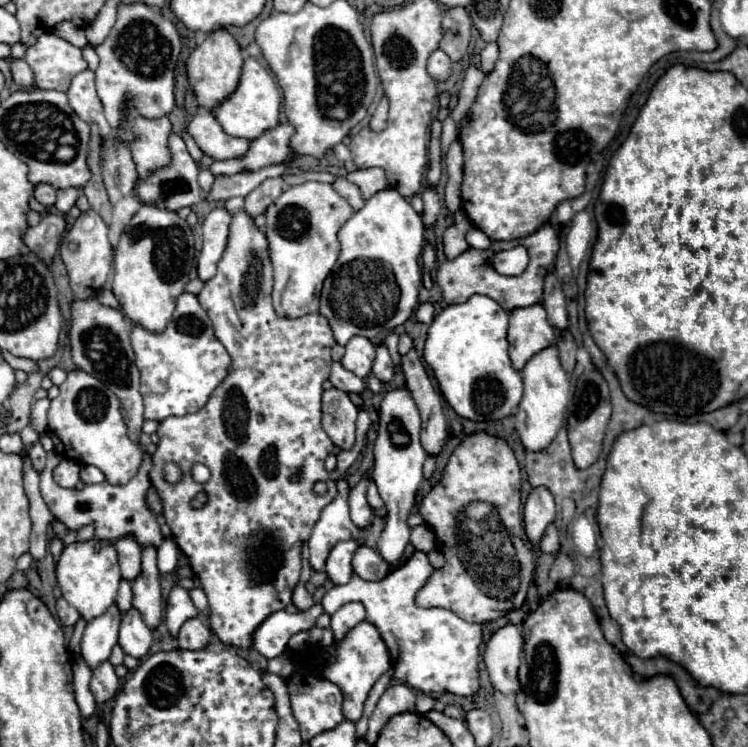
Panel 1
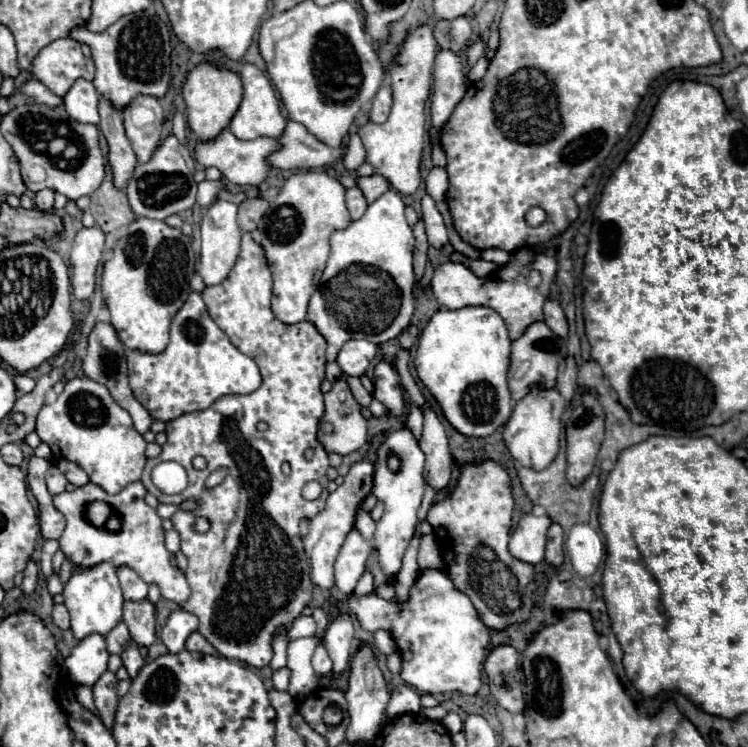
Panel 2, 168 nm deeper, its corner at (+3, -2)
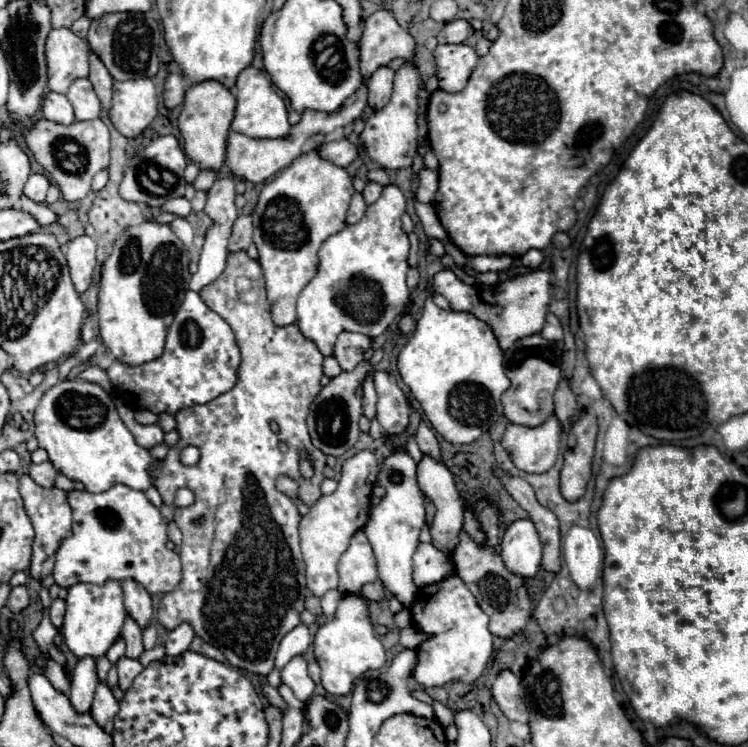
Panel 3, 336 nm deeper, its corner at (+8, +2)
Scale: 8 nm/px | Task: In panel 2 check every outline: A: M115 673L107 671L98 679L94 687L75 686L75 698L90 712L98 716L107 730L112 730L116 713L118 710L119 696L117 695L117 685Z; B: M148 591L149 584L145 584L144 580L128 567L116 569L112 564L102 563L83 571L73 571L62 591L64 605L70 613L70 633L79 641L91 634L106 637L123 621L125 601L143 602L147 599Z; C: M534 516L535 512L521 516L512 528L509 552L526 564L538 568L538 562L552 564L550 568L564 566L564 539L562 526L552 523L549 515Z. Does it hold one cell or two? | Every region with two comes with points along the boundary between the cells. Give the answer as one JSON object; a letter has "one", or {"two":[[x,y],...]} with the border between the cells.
{"A":{"two":[[92,688],[93,703],[99,717]]},"B":{"two":[[117,569],[116,575],[122,597],[125,600]]},"C":{"two":[[553,523],[547,528],[544,563]]}}

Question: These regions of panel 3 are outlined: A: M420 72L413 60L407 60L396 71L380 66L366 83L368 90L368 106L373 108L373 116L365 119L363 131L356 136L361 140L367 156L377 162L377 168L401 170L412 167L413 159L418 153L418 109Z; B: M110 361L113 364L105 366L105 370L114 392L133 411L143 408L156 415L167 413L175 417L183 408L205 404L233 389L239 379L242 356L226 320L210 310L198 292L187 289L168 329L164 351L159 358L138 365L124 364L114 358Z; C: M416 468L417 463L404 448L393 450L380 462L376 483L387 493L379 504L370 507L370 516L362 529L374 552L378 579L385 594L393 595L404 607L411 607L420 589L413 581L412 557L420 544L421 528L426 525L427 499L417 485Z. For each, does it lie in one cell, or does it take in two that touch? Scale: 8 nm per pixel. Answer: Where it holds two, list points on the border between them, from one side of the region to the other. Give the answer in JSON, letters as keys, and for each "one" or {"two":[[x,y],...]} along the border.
{"A":{"two":[[394,71],[390,98],[384,106],[374,112]]},"B":"one","C":"one"}

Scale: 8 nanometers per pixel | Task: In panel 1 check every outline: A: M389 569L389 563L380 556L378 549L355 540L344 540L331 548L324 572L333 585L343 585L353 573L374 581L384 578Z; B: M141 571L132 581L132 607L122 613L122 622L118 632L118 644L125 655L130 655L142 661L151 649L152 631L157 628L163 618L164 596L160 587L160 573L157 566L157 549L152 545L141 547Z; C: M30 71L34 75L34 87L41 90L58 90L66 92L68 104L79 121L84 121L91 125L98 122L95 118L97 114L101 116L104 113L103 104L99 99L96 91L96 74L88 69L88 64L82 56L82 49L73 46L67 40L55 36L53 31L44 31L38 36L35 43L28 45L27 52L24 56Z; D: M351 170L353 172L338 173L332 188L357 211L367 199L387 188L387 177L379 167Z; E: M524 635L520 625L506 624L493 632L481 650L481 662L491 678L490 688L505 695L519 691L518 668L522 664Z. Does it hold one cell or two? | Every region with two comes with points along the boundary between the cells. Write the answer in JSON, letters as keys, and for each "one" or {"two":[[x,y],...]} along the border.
{"A":{"two":[[359,544],[351,557],[351,566],[354,572]]},"B":{"two":[[132,607],[141,614],[146,625],[152,630]]},"C":{"two":[[87,69],[79,71],[70,80],[66,92]]},"D":{"two":[[345,173],[346,179],[358,187],[361,196],[365,200]]},"E":"one"}

